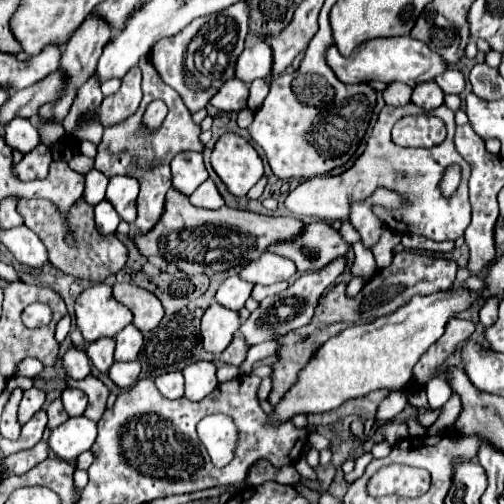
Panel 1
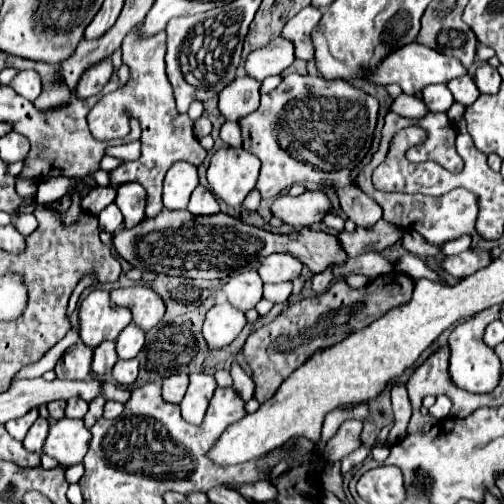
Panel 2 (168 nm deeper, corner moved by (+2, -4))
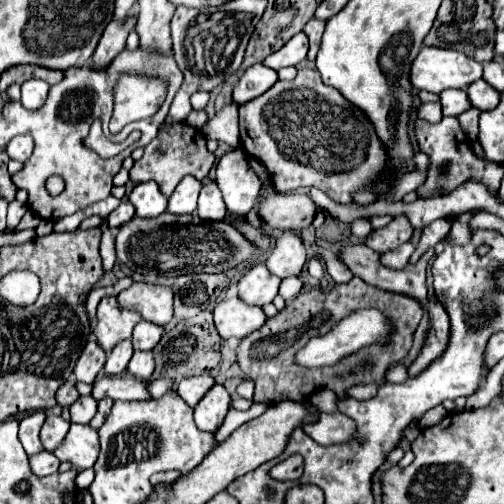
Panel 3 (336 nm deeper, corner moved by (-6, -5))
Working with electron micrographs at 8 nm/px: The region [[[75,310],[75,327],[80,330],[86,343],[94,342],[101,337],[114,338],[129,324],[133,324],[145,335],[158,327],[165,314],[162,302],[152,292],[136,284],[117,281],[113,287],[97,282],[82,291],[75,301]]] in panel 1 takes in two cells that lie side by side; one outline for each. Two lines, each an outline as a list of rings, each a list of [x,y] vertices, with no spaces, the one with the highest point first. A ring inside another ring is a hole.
[[[115,282],[113,297],[133,315],[133,324],[143,335],[158,327],[164,318],[162,302],[152,292],[126,282]]]
[[[103,282],[82,291],[75,301],[75,310],[75,327],[86,343],[101,337],[114,338],[133,321],[131,311],[113,297],[113,287]]]

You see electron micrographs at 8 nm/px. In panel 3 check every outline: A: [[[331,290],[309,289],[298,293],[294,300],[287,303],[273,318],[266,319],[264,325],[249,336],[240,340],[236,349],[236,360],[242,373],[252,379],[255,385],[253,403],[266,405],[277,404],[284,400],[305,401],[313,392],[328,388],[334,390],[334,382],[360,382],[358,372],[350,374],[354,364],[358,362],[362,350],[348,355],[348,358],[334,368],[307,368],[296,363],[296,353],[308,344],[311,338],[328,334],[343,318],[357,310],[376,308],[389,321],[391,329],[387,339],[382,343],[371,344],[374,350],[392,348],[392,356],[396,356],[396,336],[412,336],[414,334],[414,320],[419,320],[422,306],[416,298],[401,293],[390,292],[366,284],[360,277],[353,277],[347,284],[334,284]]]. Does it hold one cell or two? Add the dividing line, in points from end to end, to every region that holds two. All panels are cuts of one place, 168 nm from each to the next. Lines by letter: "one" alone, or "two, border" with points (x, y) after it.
A: one

